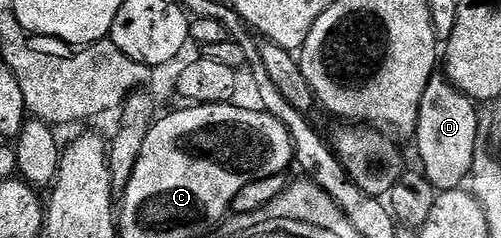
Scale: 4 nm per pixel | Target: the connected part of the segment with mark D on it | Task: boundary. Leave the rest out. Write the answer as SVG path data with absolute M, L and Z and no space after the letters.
M436 75L421 95L419 124L413 140L419 148L421 172L436 190L458 189L470 178L475 150L480 148L479 113L476 102L466 97L446 76Z

